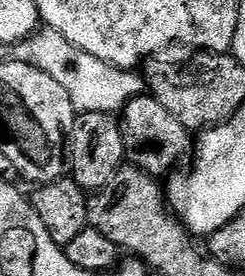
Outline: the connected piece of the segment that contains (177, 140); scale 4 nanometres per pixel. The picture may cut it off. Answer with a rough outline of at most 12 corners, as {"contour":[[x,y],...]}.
{"contour":[[150,93],[123,107],[123,144],[146,175],[174,172],[192,132]]}

